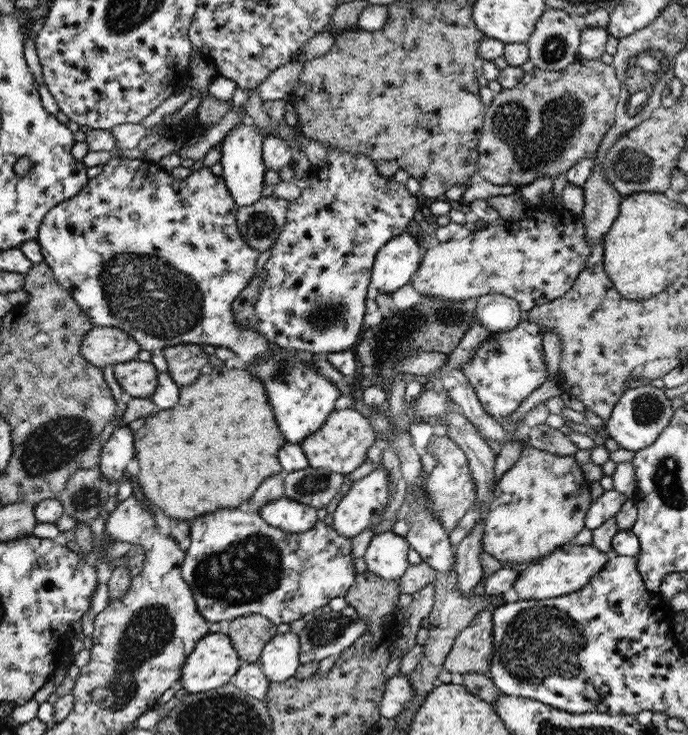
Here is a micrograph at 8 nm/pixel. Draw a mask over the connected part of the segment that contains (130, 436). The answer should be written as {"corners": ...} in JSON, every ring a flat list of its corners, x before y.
{"corners":[[119,423,109,431,108,440,101,451,101,464,97,467,110,482,120,481,135,452,134,431,130,425]]}

